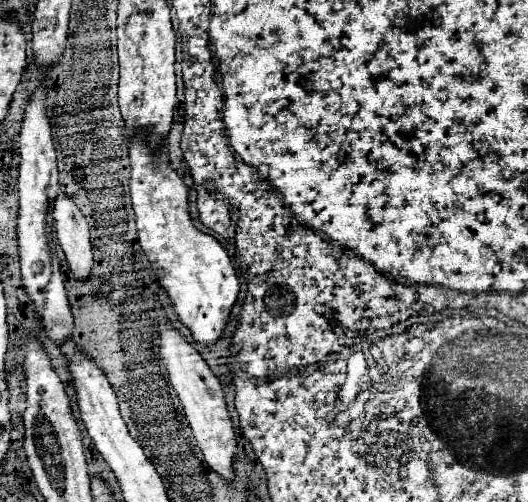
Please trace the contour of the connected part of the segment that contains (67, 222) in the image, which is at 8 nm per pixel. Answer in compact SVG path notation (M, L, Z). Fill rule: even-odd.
M58 193L52 207L54 229L58 243L66 255L68 267L74 271L76 279L86 279L92 269L92 243L90 227L82 211L76 207L66 193Z

